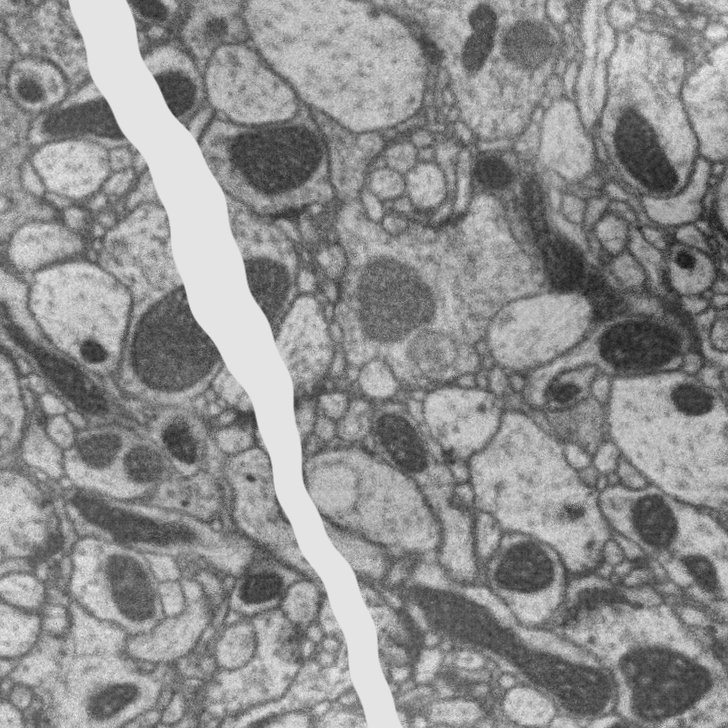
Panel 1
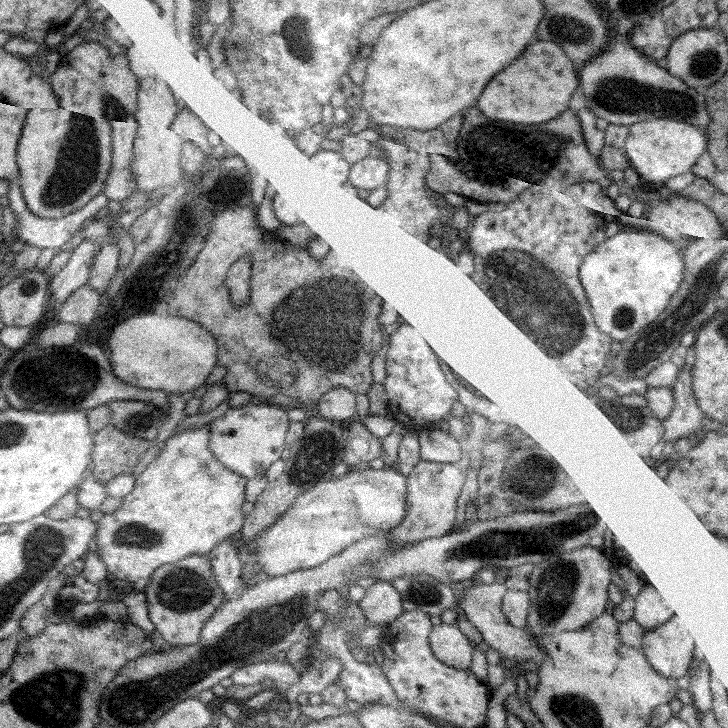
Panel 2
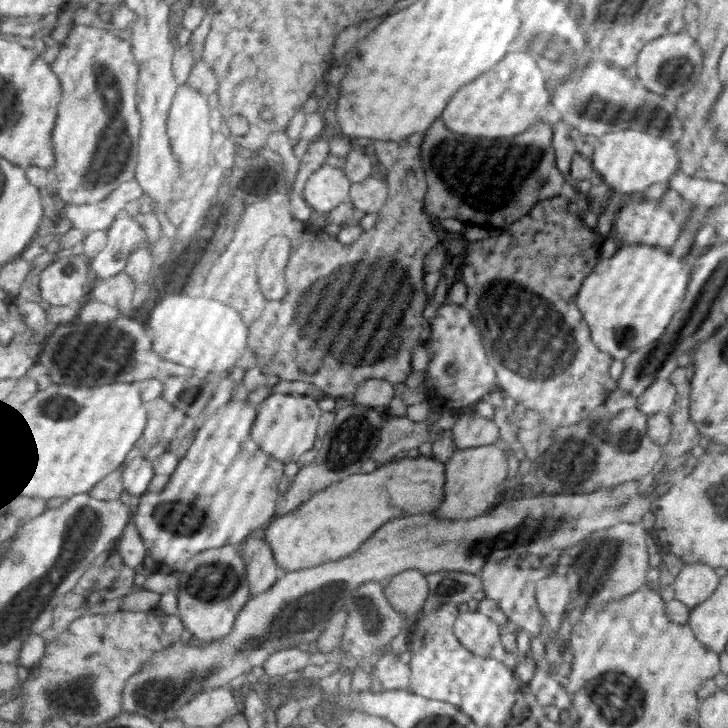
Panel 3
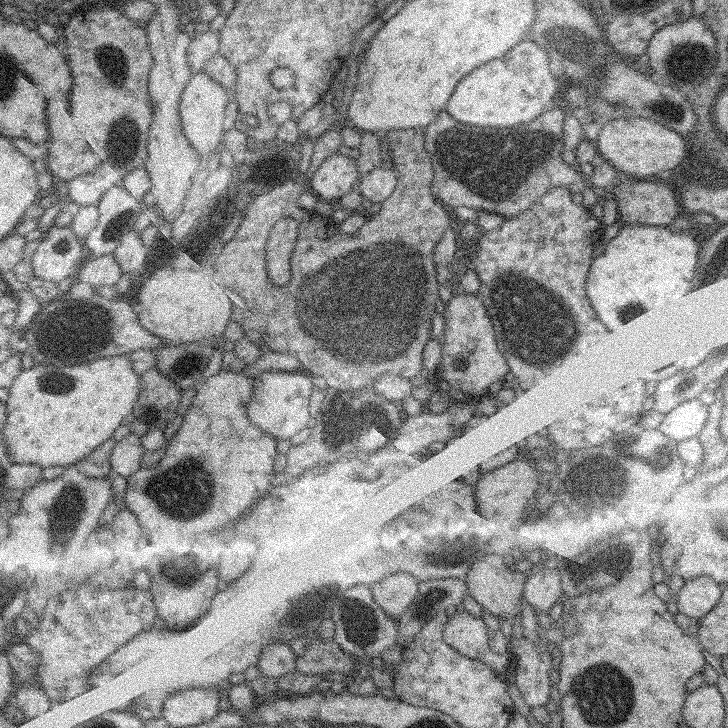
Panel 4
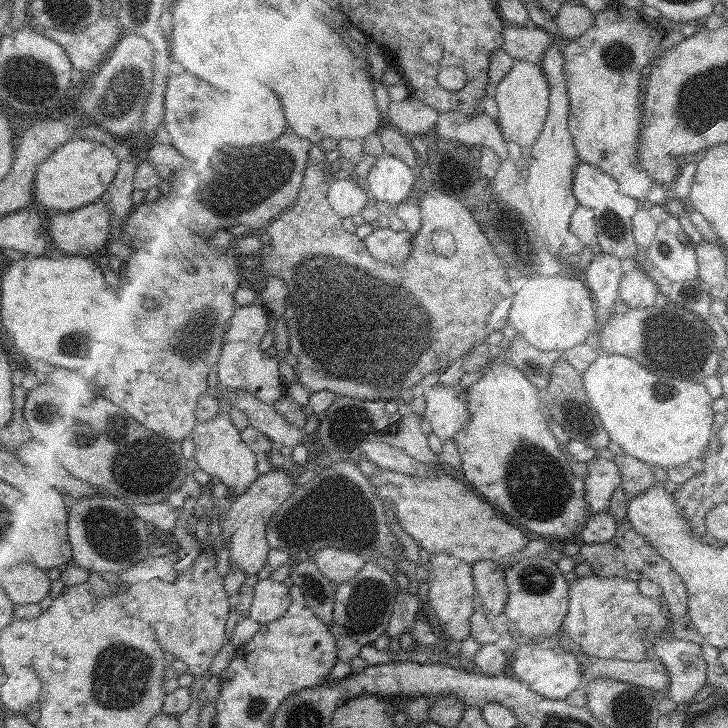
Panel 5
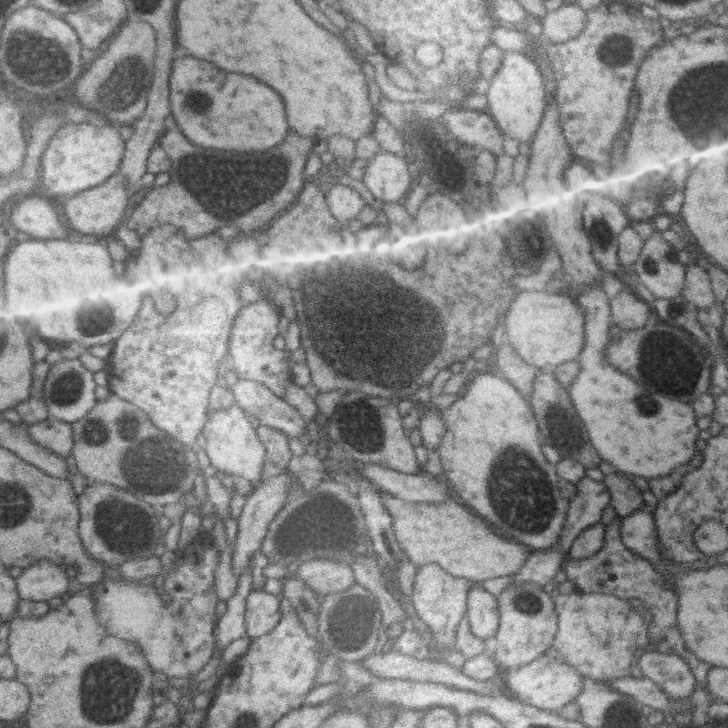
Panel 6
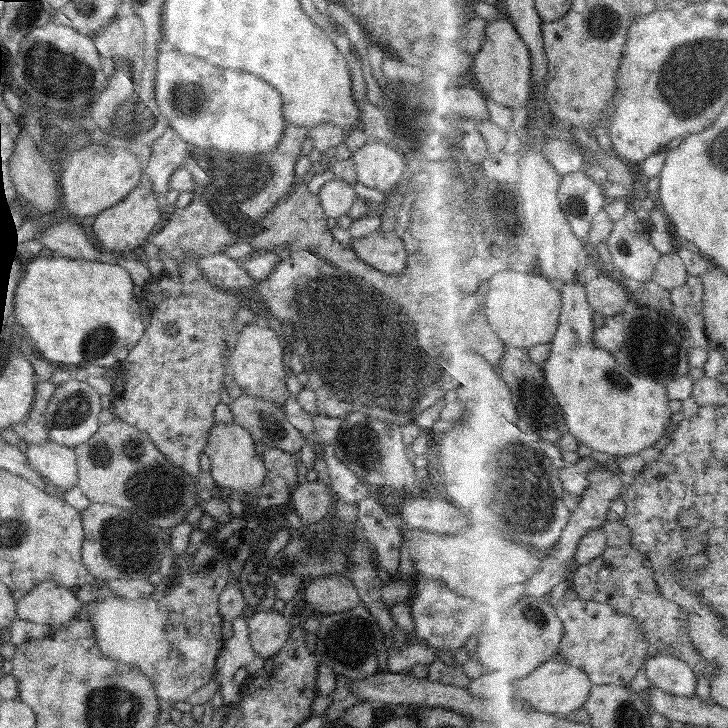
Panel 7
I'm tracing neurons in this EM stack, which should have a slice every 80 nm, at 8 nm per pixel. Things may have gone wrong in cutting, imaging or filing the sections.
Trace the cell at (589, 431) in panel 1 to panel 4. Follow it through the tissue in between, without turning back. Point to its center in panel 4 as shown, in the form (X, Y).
(157, 403)

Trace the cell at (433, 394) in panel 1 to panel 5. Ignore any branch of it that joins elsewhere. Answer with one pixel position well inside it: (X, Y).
(446, 409)

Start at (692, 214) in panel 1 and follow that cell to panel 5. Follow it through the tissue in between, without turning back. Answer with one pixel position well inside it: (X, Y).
(593, 189)

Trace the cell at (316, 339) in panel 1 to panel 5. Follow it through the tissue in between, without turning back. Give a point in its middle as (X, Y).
(241, 366)

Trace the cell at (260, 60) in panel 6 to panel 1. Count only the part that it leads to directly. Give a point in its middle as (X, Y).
(359, 65)

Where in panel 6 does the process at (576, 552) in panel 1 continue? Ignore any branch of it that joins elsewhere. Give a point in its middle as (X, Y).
(492, 451)

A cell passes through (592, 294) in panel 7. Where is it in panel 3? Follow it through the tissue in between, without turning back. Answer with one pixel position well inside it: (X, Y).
(117, 291)

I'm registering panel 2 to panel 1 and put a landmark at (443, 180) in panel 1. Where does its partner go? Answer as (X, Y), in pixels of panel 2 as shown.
(275, 199)

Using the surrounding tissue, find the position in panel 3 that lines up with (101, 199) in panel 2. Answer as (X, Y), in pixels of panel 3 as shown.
(133, 187)

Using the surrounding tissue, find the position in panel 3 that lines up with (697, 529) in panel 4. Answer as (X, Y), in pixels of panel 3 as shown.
(691, 515)

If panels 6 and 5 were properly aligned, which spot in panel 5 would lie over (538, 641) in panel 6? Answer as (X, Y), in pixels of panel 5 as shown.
(547, 625)

